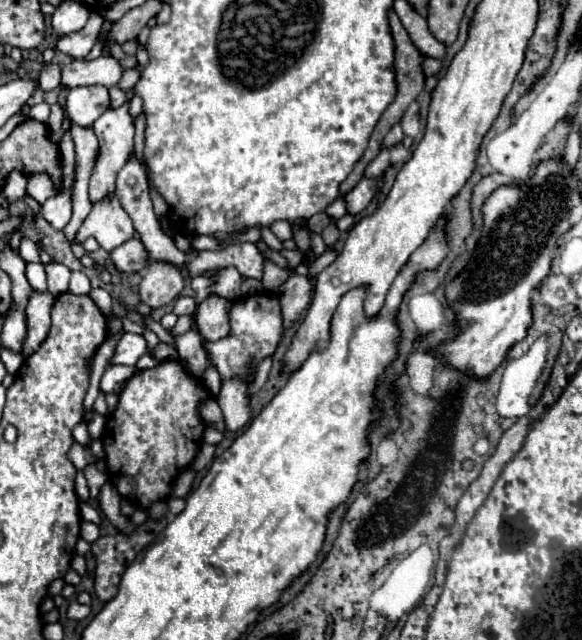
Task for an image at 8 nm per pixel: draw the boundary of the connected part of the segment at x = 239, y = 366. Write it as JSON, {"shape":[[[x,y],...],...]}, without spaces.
{"shape":[[[268,291],[248,295],[232,303],[232,307],[228,309],[228,319],[230,319],[230,333],[214,343],[204,341],[204,349],[208,353],[210,363],[220,373],[222,381],[228,381],[232,377],[244,377],[246,383],[252,383],[258,363],[274,355],[280,343],[280,337],[284,333],[280,301],[274,293],[268,293]]]}

